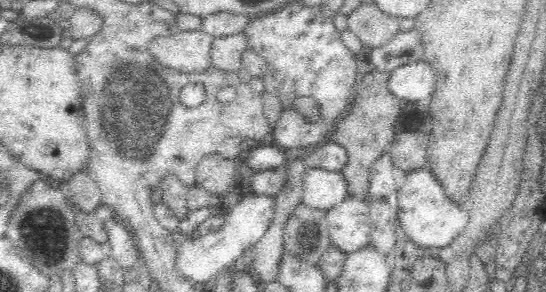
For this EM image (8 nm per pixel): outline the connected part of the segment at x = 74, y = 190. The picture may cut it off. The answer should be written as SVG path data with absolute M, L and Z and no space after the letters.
M85 170L75 172L62 185L76 209L81 208L86 212L92 212L100 205L100 189Z

